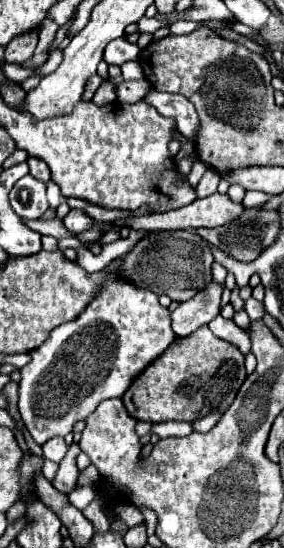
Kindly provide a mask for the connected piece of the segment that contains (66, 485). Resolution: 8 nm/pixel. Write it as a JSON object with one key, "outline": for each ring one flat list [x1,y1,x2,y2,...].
{"outline":[[75,443,69,447,65,459,59,463,59,471,57,471,57,477,55,477,55,481,53,481,55,489,59,489,59,491,63,491,63,493,69,493,69,491,75,489,75,483,77,483,77,477,79,477,79,469,77,469,77,465,75,465,75,457,77,457,79,451,81,451,81,449,79,449,79,445,75,445]]}

